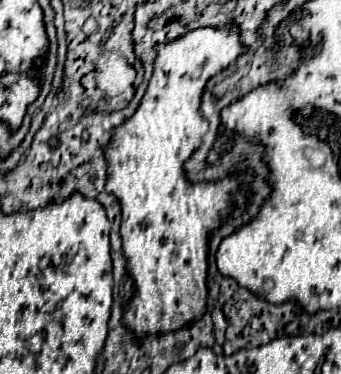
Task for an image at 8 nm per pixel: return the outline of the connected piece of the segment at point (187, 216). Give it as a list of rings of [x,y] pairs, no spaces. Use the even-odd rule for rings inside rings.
[[[235,23],[225,27],[195,29],[183,35],[181,39],[157,45],[155,71],[149,81],[147,93],[135,115],[115,129],[111,145],[107,147],[107,191],[111,191],[121,203],[123,255],[127,259],[129,275],[135,279],[135,297],[127,307],[123,323],[129,329],[133,329],[137,337],[145,337],[149,333],[175,331],[203,315],[207,301],[205,281],[209,233],[227,219],[233,203],[245,205],[243,195],[237,195],[231,183],[197,183],[195,187],[187,183],[181,169],[183,161],[187,161],[191,153],[201,145],[201,137],[209,129],[207,121],[199,113],[205,83],[223,67],[231,65],[243,51],[245,47],[239,41],[239,29]]]

